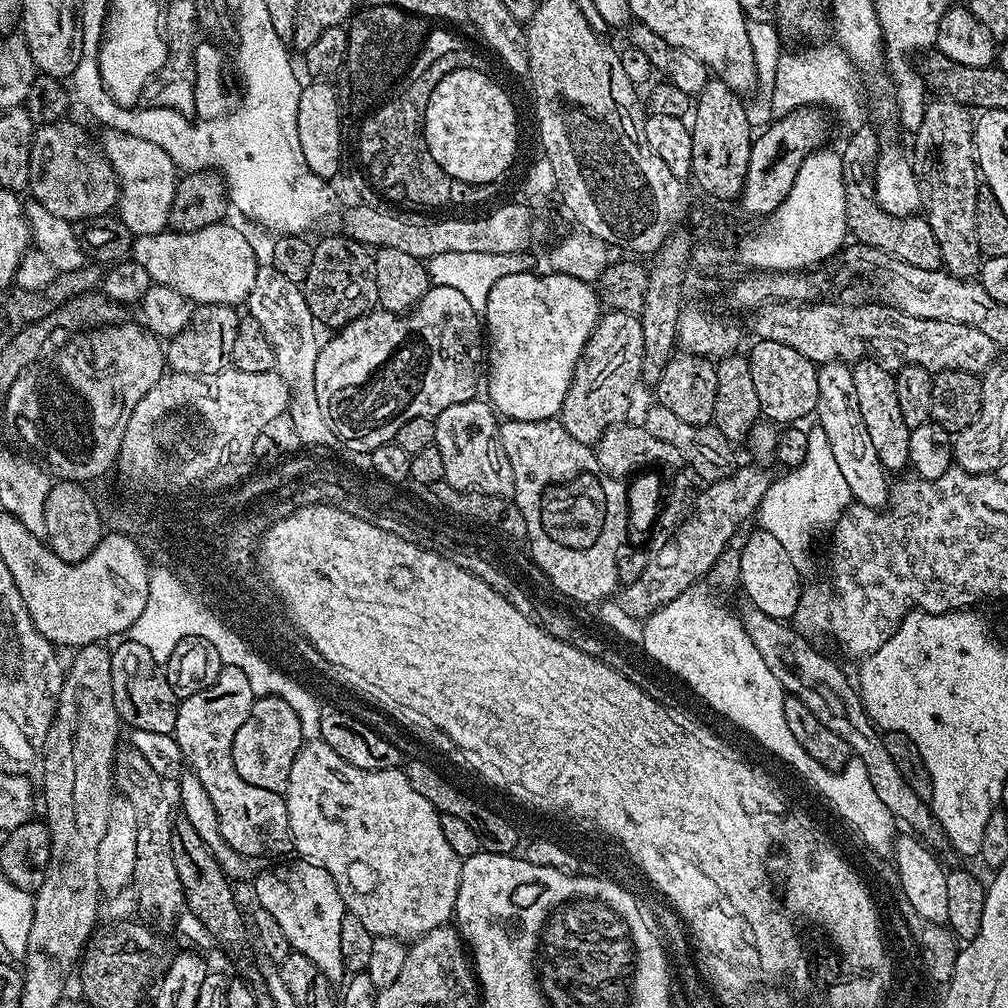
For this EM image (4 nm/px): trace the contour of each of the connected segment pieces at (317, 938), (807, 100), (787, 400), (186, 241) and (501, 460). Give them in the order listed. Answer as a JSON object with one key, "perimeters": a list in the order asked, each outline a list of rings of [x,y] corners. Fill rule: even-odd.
{"perimeters":[[[[292,858],[275,864],[278,865],[264,871],[255,880],[254,894],[257,900],[255,903],[278,922],[293,951],[303,954],[314,966],[318,966],[333,984],[341,983],[346,976],[341,946],[342,918],[346,915],[346,909],[337,884],[324,867],[303,858]]],[[[836,44],[810,46],[800,51],[783,51],[778,62],[772,109],[781,116],[802,107],[826,106],[838,111],[847,133],[867,127],[868,114],[862,100],[862,82],[857,65]]],[[[756,340],[753,345],[747,357],[763,419],[776,426],[792,426],[803,416],[811,417],[818,402],[817,365],[798,354],[794,346],[784,346],[782,342]]],[[[221,222],[202,230],[140,235],[132,241],[131,259],[145,266],[153,283],[168,286],[190,298],[196,305],[243,305],[253,289],[260,262],[253,246],[238,228]]],[[[477,398],[458,402],[454,406],[446,406],[434,418],[436,422],[436,449],[442,454],[442,470],[444,481],[454,487],[455,490],[467,492],[470,488],[480,488],[484,492],[508,493],[512,488],[512,474],[510,470],[510,458],[506,458],[506,450],[502,450],[502,438],[500,437],[500,424],[497,413],[487,399]]]]}

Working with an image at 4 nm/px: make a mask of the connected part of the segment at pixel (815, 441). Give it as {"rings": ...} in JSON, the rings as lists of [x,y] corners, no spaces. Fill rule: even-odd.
{"rings":[[[818,424],[807,429],[806,462],[802,462],[800,468],[793,468],[783,474],[785,476],[781,480],[773,479],[772,485],[766,492],[766,498],[762,498],[758,524],[761,529],[778,538],[778,541],[782,542],[782,546],[789,552],[793,562],[800,566],[804,564],[804,551],[811,546],[812,539],[819,532],[827,533],[841,515],[848,511],[853,498],[850,494],[850,486],[846,486],[846,478],[842,474],[842,469],[838,467],[838,462],[834,462],[834,450],[830,450],[830,438],[826,438],[826,430],[822,430]]]}

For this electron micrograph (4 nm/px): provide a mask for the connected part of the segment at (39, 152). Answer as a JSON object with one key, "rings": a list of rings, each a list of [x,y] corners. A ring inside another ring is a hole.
{"rings":[[[65,118],[53,124],[41,124],[35,129],[27,191],[31,199],[46,206],[50,214],[79,222],[109,215],[117,207],[120,182],[97,141],[95,144],[72,118]]]}

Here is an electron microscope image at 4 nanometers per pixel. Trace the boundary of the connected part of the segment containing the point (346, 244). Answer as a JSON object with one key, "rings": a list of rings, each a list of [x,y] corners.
{"rings":[[[339,235],[315,241],[310,274],[306,274],[302,285],[310,314],[316,319],[317,325],[324,327],[325,324],[332,328],[328,330],[345,328],[350,322],[373,311],[380,303],[375,255],[351,236]]]}

